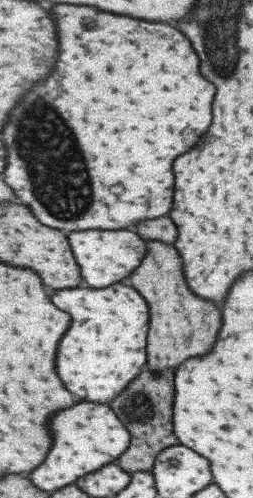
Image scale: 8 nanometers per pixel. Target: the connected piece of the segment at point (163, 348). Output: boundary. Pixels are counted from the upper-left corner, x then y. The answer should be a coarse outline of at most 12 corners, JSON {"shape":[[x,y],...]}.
{"shape":[[147,241],[129,277],[151,309],[147,365],[213,349],[221,313],[187,289],[173,247]]}

